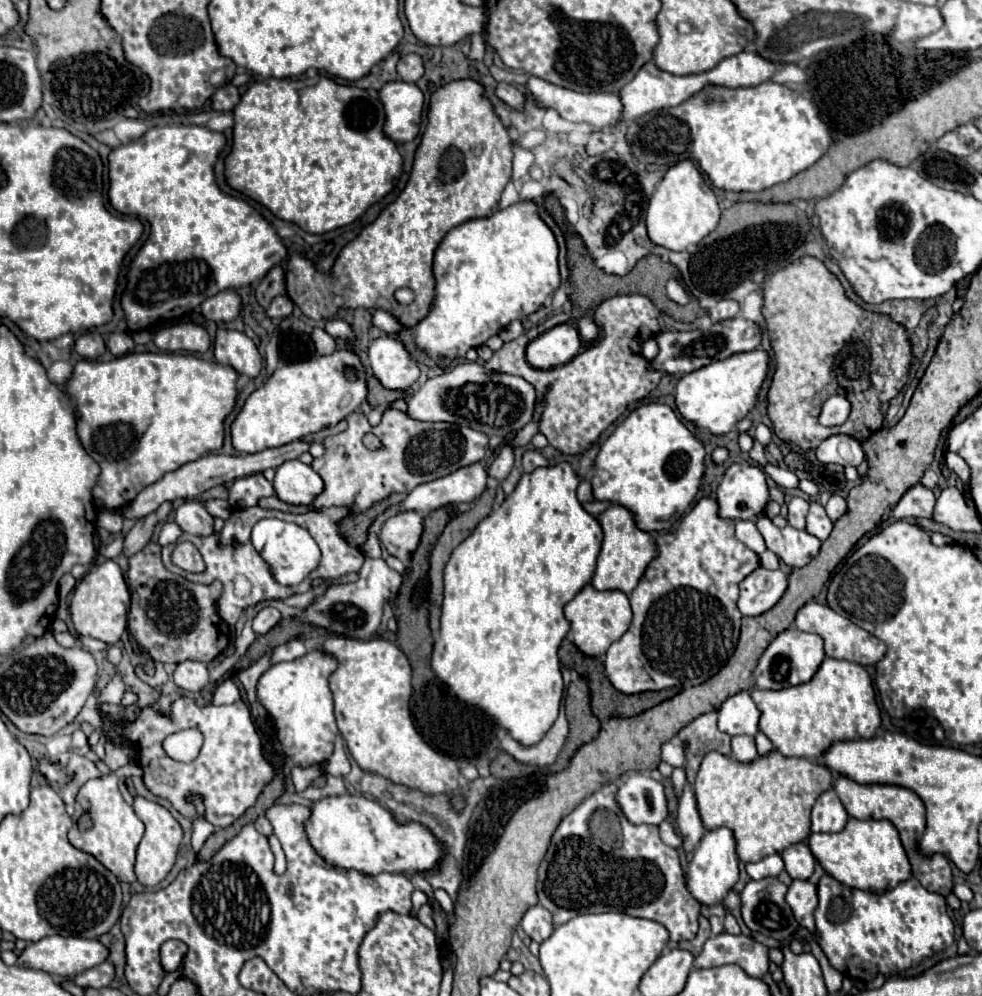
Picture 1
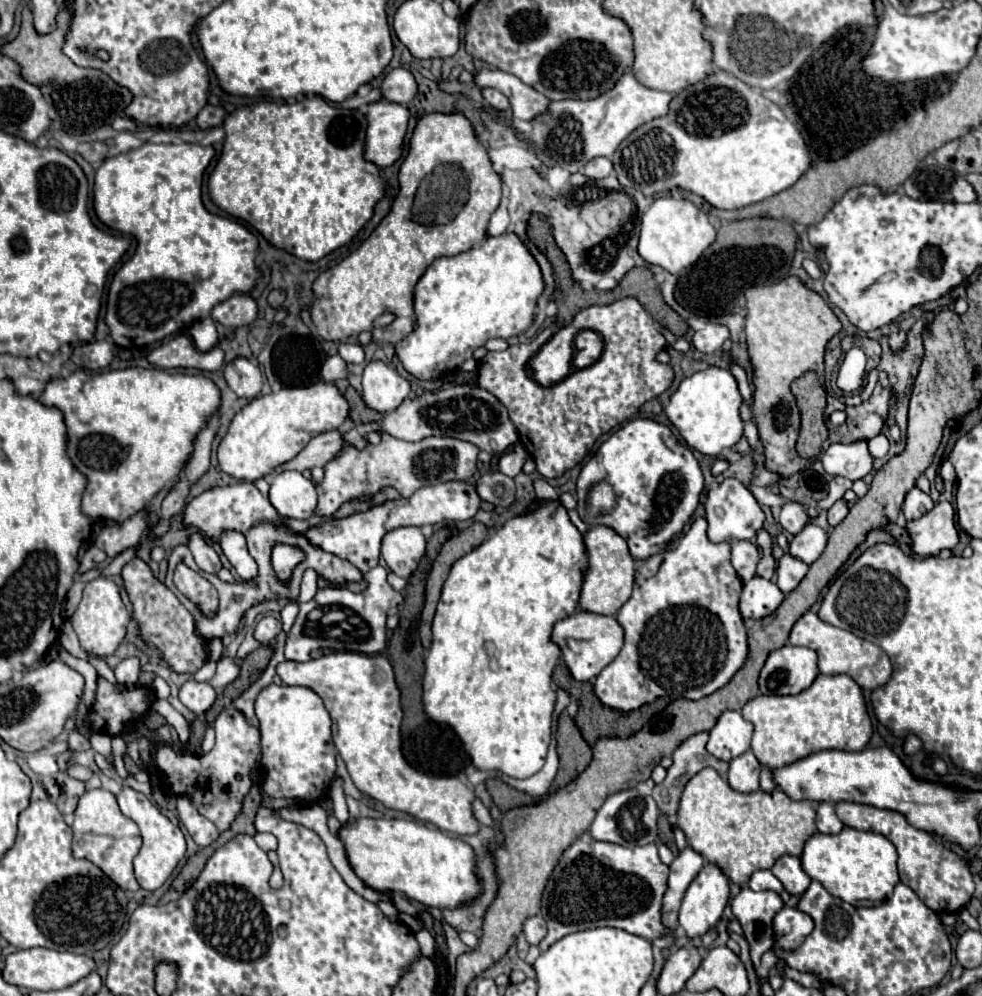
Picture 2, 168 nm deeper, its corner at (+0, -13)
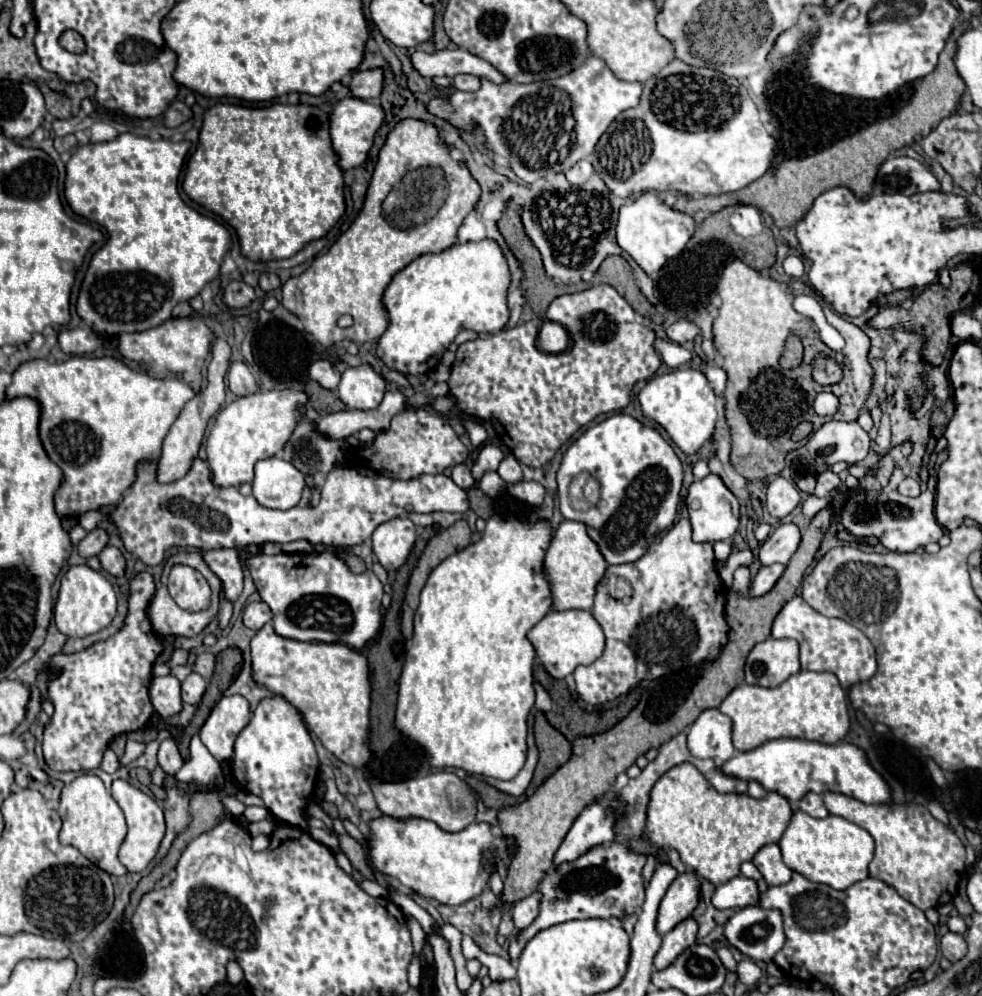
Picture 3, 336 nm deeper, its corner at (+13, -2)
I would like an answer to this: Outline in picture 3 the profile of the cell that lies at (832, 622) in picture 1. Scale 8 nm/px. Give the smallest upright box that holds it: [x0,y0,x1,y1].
[772,596,876,690]

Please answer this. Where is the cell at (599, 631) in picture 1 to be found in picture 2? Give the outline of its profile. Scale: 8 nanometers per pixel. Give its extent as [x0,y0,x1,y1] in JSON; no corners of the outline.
[551,609,623,681]

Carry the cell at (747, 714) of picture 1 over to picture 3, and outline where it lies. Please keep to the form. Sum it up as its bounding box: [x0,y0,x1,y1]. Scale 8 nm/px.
[688,710,734,764]

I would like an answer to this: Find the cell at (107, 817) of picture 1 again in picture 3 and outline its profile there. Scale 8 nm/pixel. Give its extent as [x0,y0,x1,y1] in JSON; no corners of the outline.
[58,774,126,876]

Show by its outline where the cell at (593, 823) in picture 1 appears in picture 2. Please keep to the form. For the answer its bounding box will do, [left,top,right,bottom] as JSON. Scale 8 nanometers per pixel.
[539,831,669,951]

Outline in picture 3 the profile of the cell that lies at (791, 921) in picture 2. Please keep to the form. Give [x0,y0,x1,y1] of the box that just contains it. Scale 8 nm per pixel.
[724,906,786,962]

